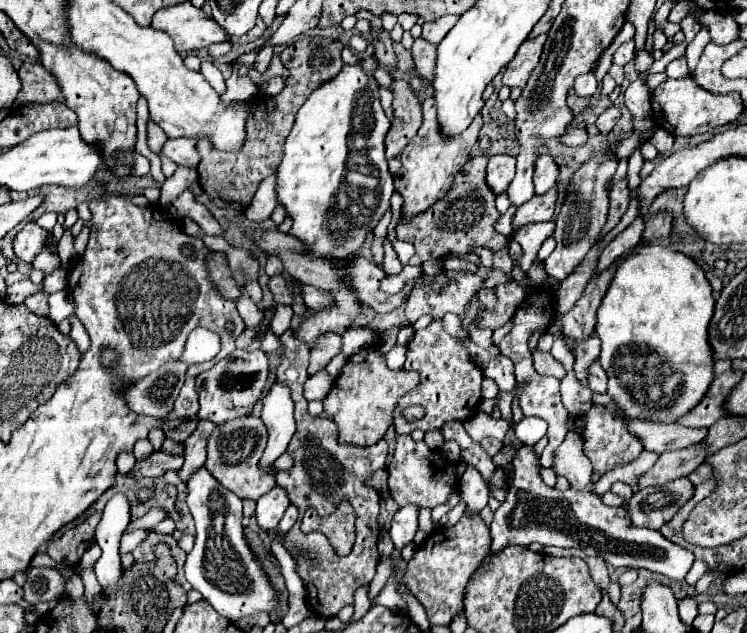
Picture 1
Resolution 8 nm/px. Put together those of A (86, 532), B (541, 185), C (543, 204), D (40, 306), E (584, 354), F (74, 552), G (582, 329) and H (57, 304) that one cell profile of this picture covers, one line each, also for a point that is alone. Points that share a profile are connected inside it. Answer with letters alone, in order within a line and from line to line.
A F
B
C
D
E
G
H

